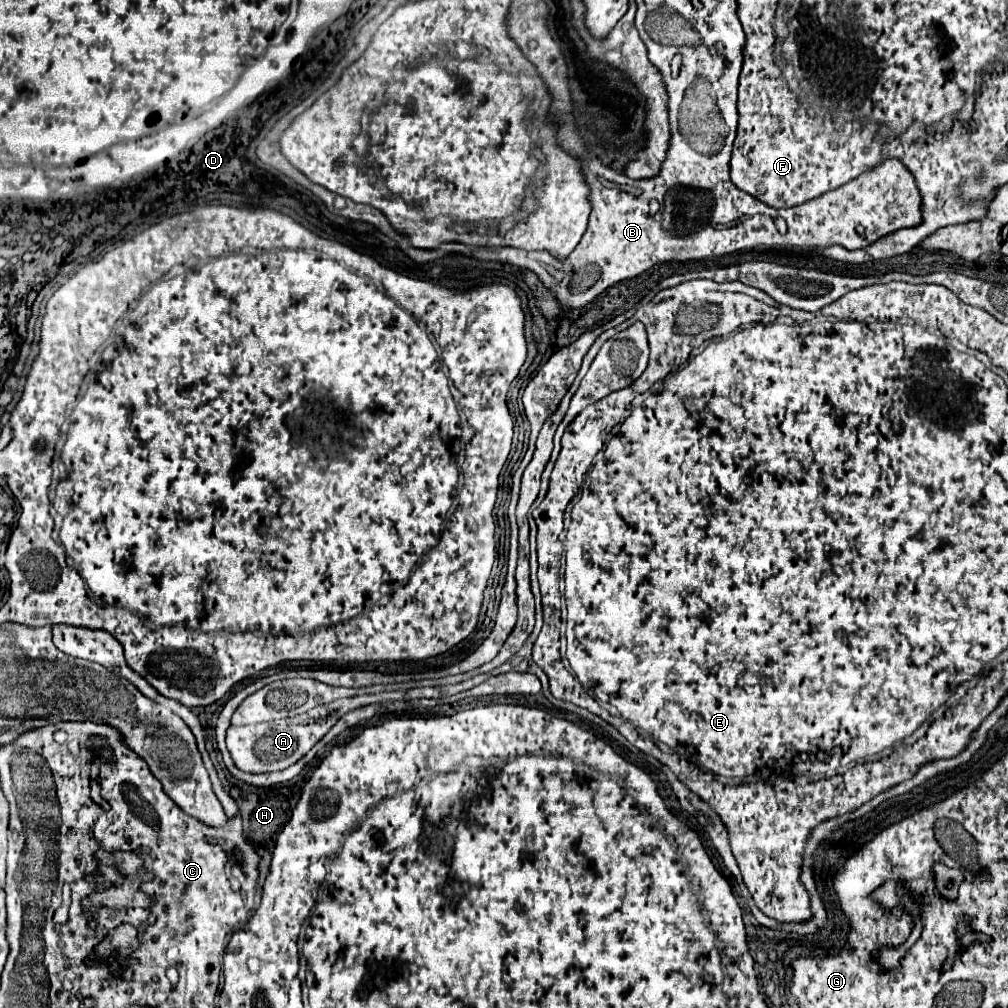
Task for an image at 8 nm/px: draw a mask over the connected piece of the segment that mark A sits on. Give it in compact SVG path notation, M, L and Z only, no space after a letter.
M377 693L377 695L359 695L351 699L337 699L327 705L317 705L309 709L307 713L301 713L297 717L287 717L279 721L269 721L269 723L259 723L259 725L243 725L235 727L231 725L227 729L227 749L231 753L231 759L237 769L245 773L269 773L269 771L281 771L291 767L295 761L299 761L345 713L373 705L373 703L385 703L393 695L391 693Z

